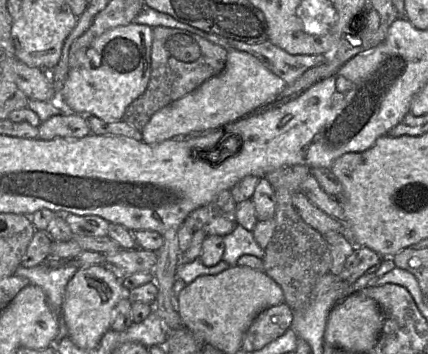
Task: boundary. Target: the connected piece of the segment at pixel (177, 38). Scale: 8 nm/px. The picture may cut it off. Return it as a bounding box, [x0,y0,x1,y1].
[121,26,228,132]

